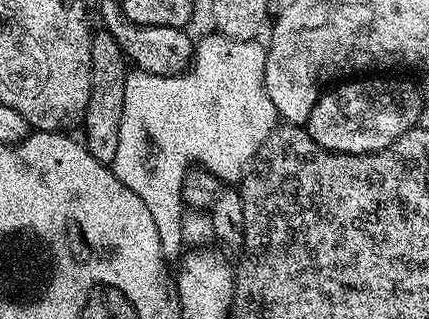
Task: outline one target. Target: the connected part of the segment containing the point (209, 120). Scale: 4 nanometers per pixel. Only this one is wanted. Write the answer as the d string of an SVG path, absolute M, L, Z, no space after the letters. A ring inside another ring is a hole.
M211 34L211 36L204 37L198 45L196 43L193 45L190 67L186 71L178 72L175 76L157 76L134 70L126 77L124 110L120 118L120 142L116 145L116 158L112 167L116 178L120 178L120 182L124 182L124 186L128 186L128 190L132 190L132 194L136 194L136 198L140 198L140 202L148 208L148 214L152 216L152 222L156 224L156 234L160 234L160 250L165 257L178 249L178 224L174 224L174 221L178 219L177 197L179 192L173 190L174 181L186 179L186 167L189 164L209 166L214 169L214 172L218 172L218 175L229 177L234 182L241 180L242 173L250 165L250 159L258 153L260 146L268 138L268 134L279 123L278 111L276 106L272 106L272 98L268 98L268 90L264 82L266 48L263 45L258 45L258 43L257 39L233 40L227 36Z

